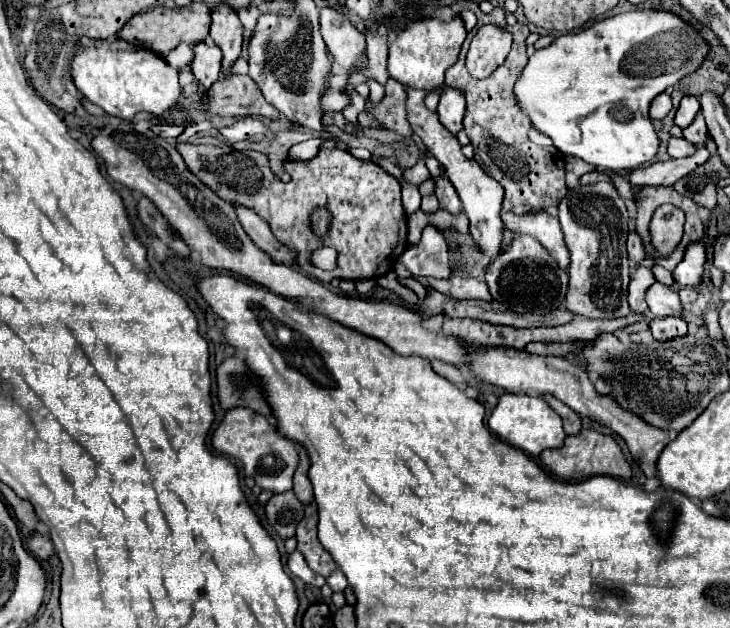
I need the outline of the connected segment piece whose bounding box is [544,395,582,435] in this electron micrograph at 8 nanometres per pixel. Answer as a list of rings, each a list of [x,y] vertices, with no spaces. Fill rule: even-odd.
[[[544,395],[544,399],[546,399],[546,403],[564,419],[564,431],[566,431],[566,435],[576,435],[576,433],[582,429],[580,417],[578,417],[568,405],[564,405],[562,401],[558,401],[558,399],[552,397],[552,395]]]

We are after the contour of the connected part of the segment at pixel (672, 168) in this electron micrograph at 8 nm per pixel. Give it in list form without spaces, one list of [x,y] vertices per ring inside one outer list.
[[[706,147],[698,149],[694,155],[684,159],[670,159],[664,163],[652,163],[644,169],[636,169],[630,173],[632,187],[638,185],[674,185],[678,179],[694,171],[700,163],[704,163],[710,157],[710,151]]]

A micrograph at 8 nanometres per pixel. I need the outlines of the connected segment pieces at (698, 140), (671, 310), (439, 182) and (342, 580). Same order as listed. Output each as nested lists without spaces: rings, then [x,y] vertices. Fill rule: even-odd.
[[[698,113],[696,119],[682,131],[684,133],[684,139],[688,139],[692,145],[700,147],[706,143],[706,135],[708,135],[708,129],[706,129],[706,121],[704,121],[704,115]]]
[[[654,283],[648,289],[646,303],[648,303],[652,315],[658,317],[658,319],[666,319],[670,315],[682,315],[682,311],[684,311],[678,295],[670,287],[666,287],[662,283]]]
[[[438,175],[434,179],[434,193],[436,193],[442,209],[446,209],[452,215],[460,213],[460,197],[458,197],[454,185],[444,175]]]
[[[336,569],[328,579],[326,579],[326,583],[332,587],[332,591],[344,591],[346,589],[346,577],[344,577],[344,573],[340,571],[340,569]]]

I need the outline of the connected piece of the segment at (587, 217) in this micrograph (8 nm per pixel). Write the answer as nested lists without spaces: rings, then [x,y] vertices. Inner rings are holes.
[[[612,183],[580,185],[560,201],[560,225],[570,249],[570,285],[566,309],[592,319],[616,319],[630,313],[628,305],[628,211]]]

